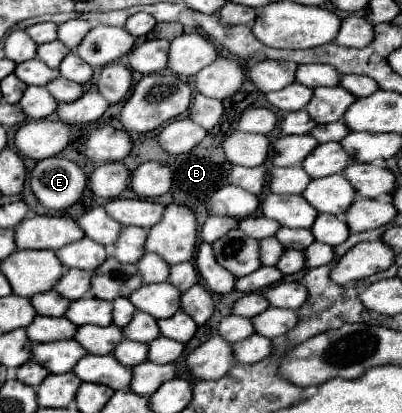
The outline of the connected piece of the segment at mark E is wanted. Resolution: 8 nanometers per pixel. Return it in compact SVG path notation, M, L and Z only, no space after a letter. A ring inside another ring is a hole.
M49 157L35 165L29 185L45 209L65 211L81 199L87 187L87 177L73 161Z

